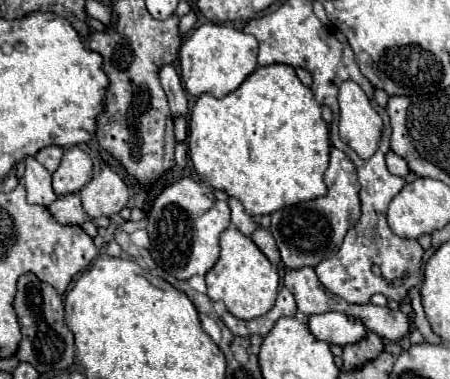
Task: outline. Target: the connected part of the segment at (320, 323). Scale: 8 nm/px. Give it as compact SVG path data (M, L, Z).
M319 313L319 315L309 315L307 319L309 331L325 341L325 343L335 343L335 345L347 345L347 343L357 343L361 337L365 337L367 329L359 319L353 319L345 313Z

